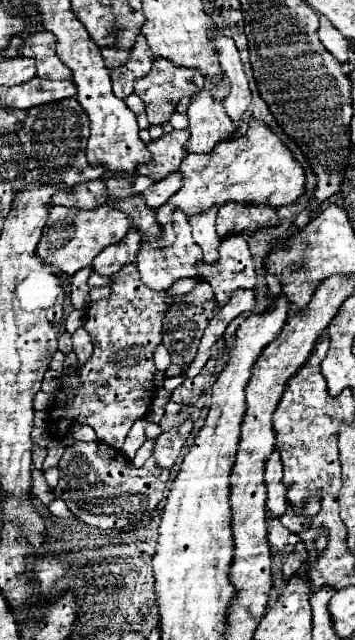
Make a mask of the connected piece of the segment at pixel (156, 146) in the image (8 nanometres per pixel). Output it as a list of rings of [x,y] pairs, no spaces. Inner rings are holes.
[[[174,129],[172,133],[162,135],[160,139],[154,139],[148,143],[148,151],[152,153],[152,161],[146,165],[138,165],[138,175],[152,177],[156,181],[164,179],[168,173],[176,171],[184,159],[188,131]]]

